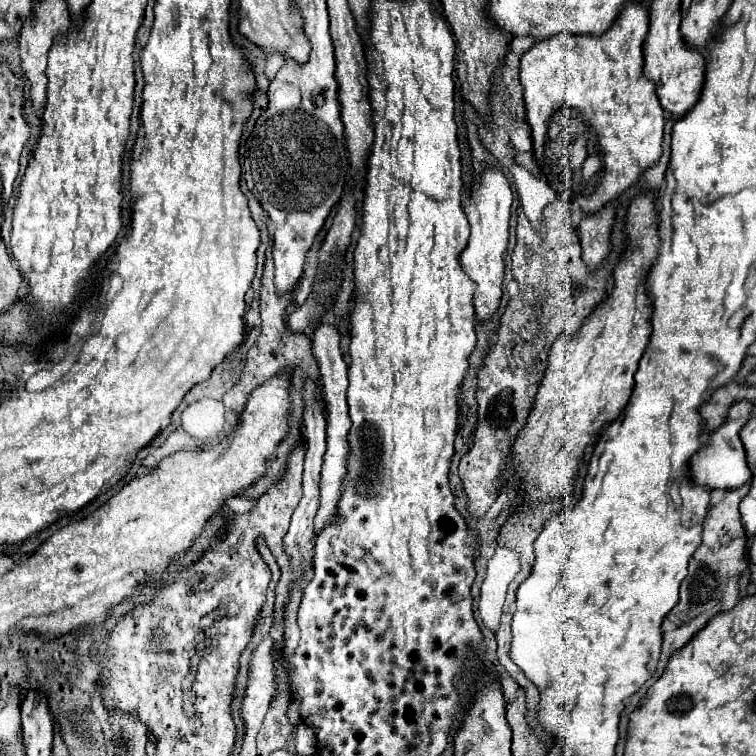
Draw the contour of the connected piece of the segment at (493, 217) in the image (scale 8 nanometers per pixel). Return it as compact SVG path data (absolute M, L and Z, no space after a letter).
M485 170L479 180L475 182L469 202L465 206L465 214L469 218L471 234L469 234L469 244L463 250L463 260L461 264L465 266L467 274L475 280L477 290L475 290L475 314L479 322L487 322L499 308L501 300L501 284L503 284L503 256L507 252L507 242L509 242L509 218L511 218L511 188L509 180L501 170Z

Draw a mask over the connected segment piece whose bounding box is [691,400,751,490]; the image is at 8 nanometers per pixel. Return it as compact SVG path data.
M747 400L735 404L729 412L727 422L717 428L707 444L707 448L703 448L703 452L699 452L697 456L691 458L691 476L697 484L709 486L711 490L715 488L723 488L723 490L731 490L731 488L739 488L743 486L749 478L751 478L751 470L747 466L747 458L745 458L745 448L739 442L733 442L731 438L739 438L741 428L747 424L751 416L751 404Z

